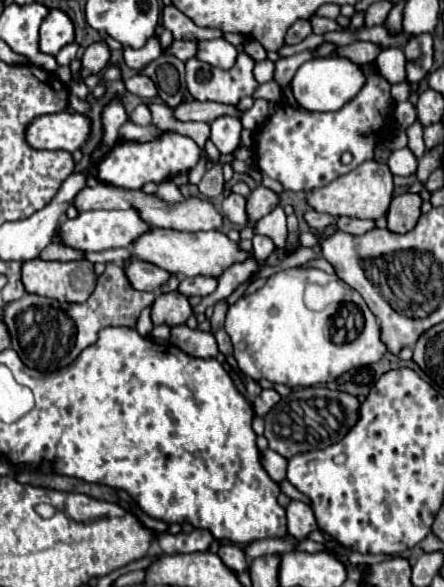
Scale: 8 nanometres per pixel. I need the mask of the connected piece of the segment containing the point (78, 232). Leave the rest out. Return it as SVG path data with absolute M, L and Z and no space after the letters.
M134 207L126 211L84 211L76 219L66 219L64 223L60 223L60 227L62 243L80 251L104 251L116 247L130 249L138 235L152 231L152 227L138 215L138 211L134 211Z

